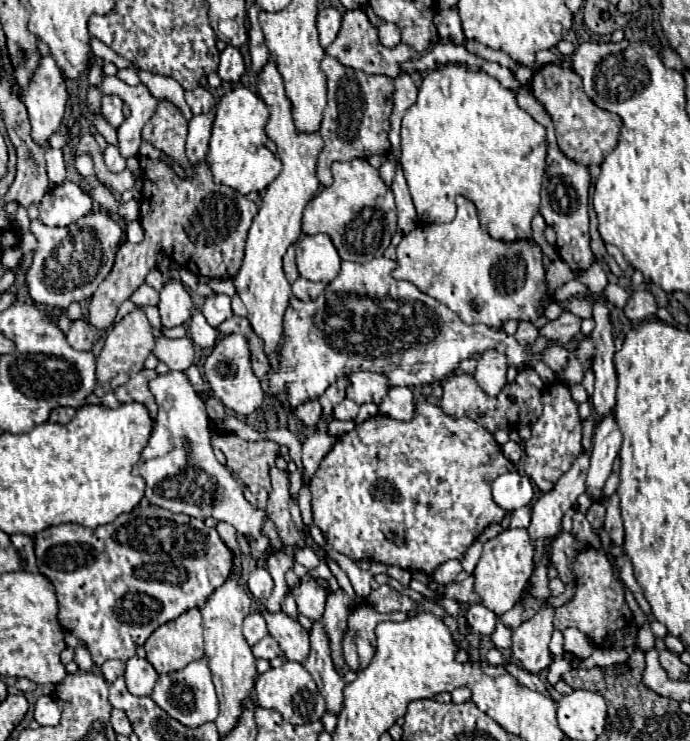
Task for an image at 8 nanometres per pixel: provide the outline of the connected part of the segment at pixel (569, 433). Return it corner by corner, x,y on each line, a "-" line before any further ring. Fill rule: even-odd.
553,383
545,385
541,391
541,403
543,403
543,413
537,419
537,423
531,427
531,439
525,443
525,461
523,461
523,471
525,475
537,485
541,493
549,493
553,485
567,473
571,463
581,455
581,417
577,411
577,403
571,397
569,387
563,387
565,391
557,389

